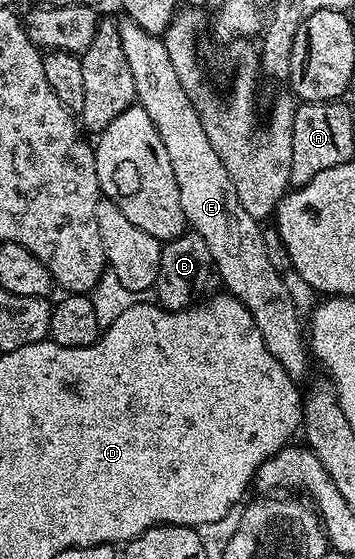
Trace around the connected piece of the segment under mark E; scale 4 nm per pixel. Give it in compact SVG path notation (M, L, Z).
M129 17L119 22L121 49L125 51L125 60L129 60L129 72L133 72L133 88L138 105L149 112L149 120L153 120L153 128L165 143L169 152L169 160L173 164L173 176L177 176L177 192L181 196L181 212L184 223L194 233L209 244L211 261L217 271L217 278L224 282L226 293L235 295L245 304L245 308L253 316L253 324L257 324L257 332L261 332L261 340L265 348L291 378L302 380L307 374L307 358L309 346L305 341L305 326L299 323L301 314L295 309L293 299L286 288L284 275L269 260L269 252L263 239L264 227L245 208L241 208L241 200L237 200L237 188L233 188L233 180L229 172L225 172L225 164L213 152L213 144L209 144L209 136L205 136L205 128L201 124L201 116L197 108L189 100L177 71L173 69L173 60L169 60L169 48L165 48L162 37L145 32Z

